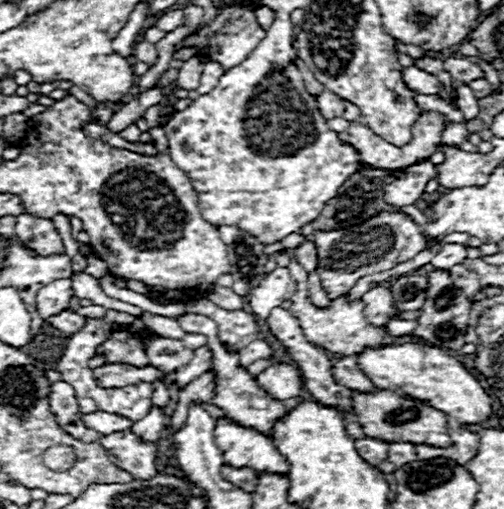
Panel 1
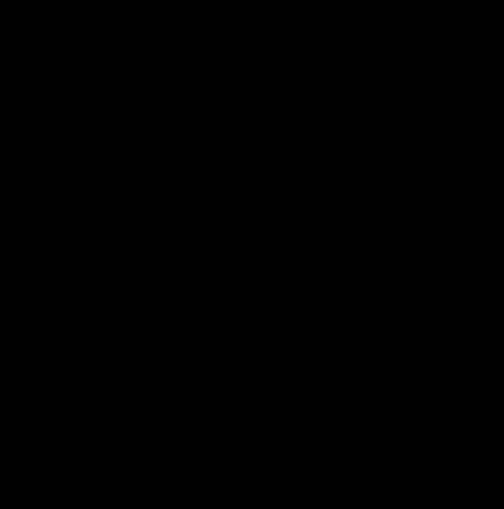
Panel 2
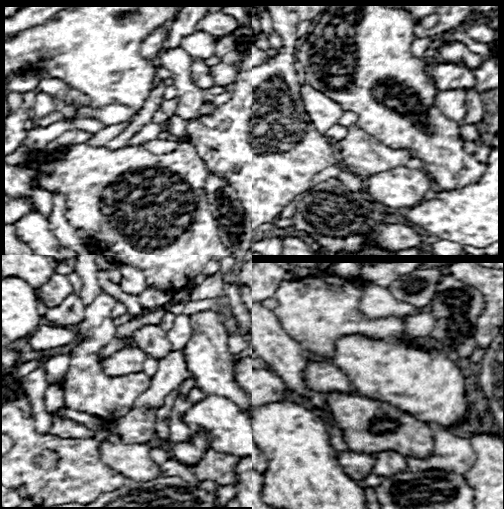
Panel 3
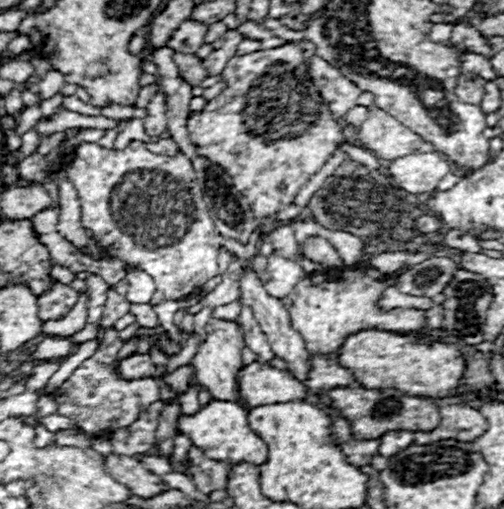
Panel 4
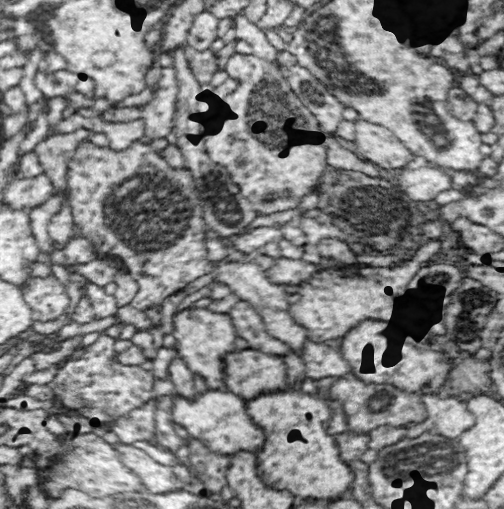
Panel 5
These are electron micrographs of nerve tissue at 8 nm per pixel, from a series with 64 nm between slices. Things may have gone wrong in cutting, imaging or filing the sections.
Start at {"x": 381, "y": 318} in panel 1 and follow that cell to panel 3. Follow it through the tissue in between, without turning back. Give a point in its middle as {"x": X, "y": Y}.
{"x": 376, "y": 304}

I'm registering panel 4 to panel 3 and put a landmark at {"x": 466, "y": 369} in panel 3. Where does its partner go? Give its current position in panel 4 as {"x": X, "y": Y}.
{"x": 471, "y": 356}

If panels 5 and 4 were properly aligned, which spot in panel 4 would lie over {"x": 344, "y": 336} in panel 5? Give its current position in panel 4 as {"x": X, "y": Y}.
{"x": 338, "y": 343}

